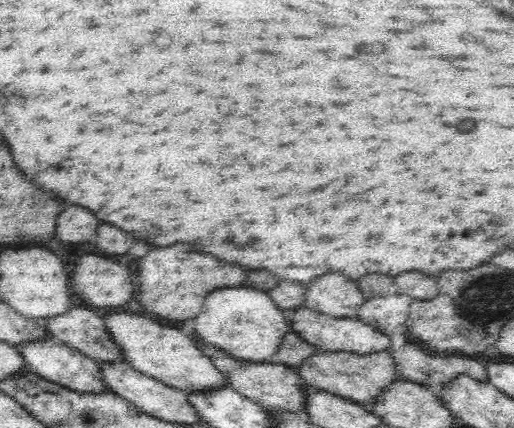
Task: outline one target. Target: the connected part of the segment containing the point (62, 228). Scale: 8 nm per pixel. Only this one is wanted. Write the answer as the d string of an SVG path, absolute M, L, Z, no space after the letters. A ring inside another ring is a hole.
M74 205L58 217L56 236L60 241L80 244L94 235L98 225L98 219L88 209Z

